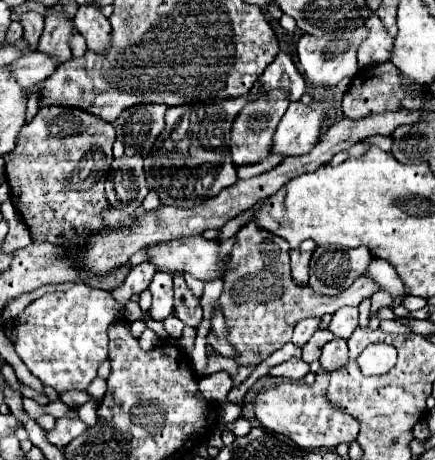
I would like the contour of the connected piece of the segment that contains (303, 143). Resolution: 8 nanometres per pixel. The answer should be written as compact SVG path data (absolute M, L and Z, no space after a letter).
M316 101L312 105L290 103L272 137L272 153L282 157L296 157L312 151L320 137L320 125L328 117L332 105Z

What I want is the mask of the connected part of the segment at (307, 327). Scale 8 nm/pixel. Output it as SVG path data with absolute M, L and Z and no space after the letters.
M308 317L304 321L300 321L294 329L294 335L292 335L292 343L296 347L302 347L304 343L308 343L308 339L312 337L314 331L318 331L318 325L320 325L320 319L318 317Z

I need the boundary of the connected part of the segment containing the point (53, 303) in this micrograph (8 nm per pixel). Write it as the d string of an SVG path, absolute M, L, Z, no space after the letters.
M84 283L76 285L64 293L46 293L14 319L18 331L14 349L18 357L42 385L50 385L58 393L88 387L102 361L108 359L108 325L124 317L124 307L110 293Z

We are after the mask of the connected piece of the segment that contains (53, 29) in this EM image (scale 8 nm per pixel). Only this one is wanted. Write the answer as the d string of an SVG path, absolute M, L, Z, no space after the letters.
M54 11L46 15L46 27L40 37L38 49L42 53L52 53L56 61L64 63L72 59L72 51L68 45L68 39L72 35L72 23L66 19L64 11Z

